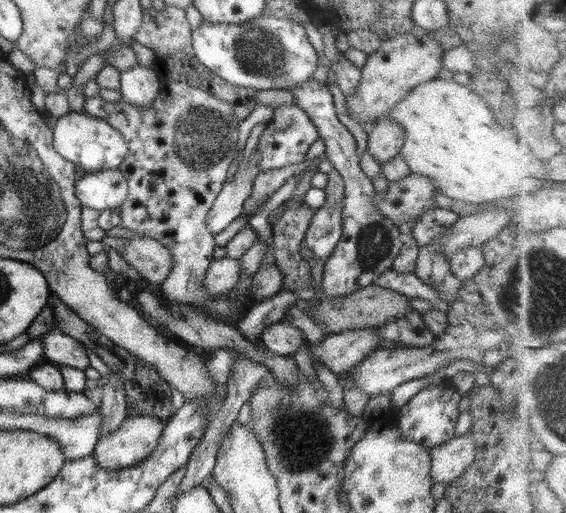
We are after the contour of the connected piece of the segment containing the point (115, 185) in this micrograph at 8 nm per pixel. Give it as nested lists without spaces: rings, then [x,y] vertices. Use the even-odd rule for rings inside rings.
[[[118,169],[85,173],[75,184],[76,196],[94,210],[112,210],[128,196],[127,181]]]

